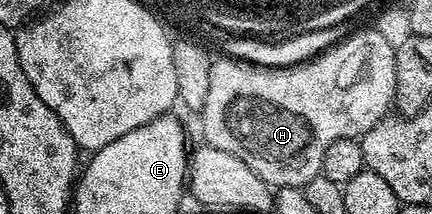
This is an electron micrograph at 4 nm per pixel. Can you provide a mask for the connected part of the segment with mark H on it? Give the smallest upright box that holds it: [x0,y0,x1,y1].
[202,30,397,188]

